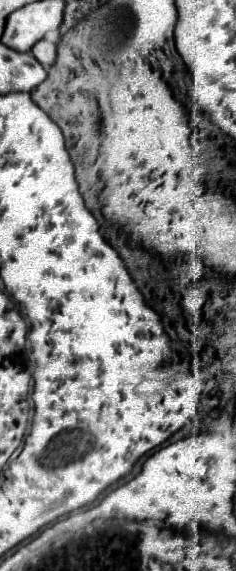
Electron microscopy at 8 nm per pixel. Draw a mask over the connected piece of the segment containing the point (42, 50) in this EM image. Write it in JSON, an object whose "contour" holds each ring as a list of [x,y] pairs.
{"contour":[[[44,38],[44,42],[38,42],[38,44],[32,48],[32,52],[36,54],[38,62],[42,62],[42,66],[50,68],[50,66],[56,62],[58,46],[56,46],[54,42],[50,42],[50,40],[46,40],[46,38]]]}

